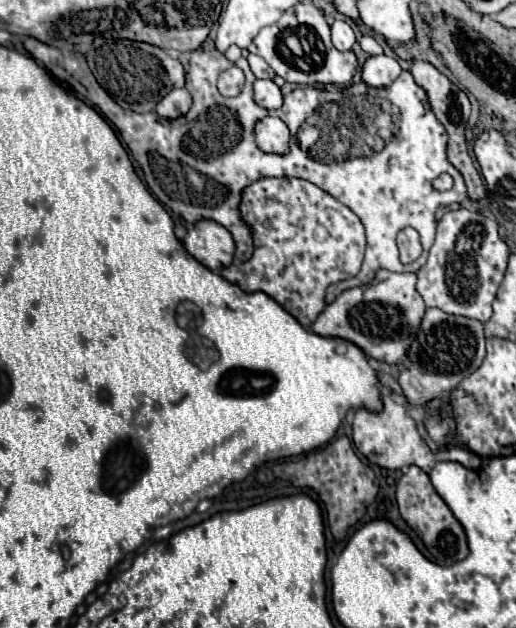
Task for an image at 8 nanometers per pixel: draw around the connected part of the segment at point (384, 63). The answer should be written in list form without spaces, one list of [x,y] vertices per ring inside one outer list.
[[[385,54],[369,56],[361,68],[361,80],[367,86],[375,86],[375,88],[383,88],[391,84],[399,74],[401,74],[399,62]]]

